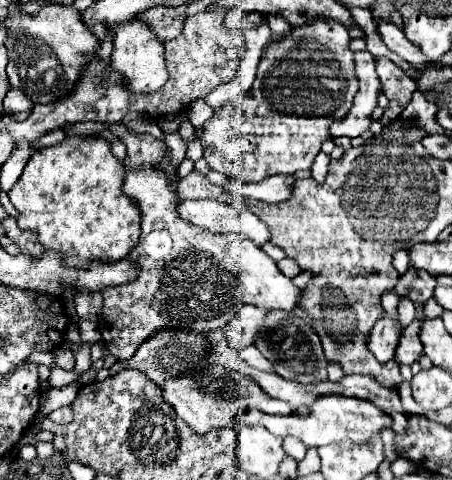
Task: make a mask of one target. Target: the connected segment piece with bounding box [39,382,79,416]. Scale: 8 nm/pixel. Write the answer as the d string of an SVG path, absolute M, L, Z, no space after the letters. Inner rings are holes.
M77 382L65 386L65 388L49 388L47 394L45 394L45 398L43 398L41 410L39 410L41 416L49 416L53 410L57 410L57 408L61 408L65 404L69 406L75 400L77 390L79 390L79 384Z

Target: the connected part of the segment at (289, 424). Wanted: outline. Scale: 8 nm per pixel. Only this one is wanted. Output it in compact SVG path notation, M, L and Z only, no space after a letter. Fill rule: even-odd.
M325 394L321 396L311 408L309 408L309 416L307 418L299 418L297 414L291 416L267 416L259 410L251 410L245 408L245 412L241 412L239 422L243 424L263 424L269 432L273 432L275 436L295 436L301 442L305 442L307 446L323 446L323 444L331 444L337 440L351 440L355 444L365 444L369 442L373 436L377 436L383 428L391 428L393 426L393 418L387 412L381 412L375 404L355 398L355 396L343 396L343 394Z

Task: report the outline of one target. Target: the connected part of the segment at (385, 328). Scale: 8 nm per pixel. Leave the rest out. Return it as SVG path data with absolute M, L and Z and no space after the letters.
M383 312L383 316L375 322L371 336L369 336L369 350L373 352L377 360L389 362L393 358L401 330L403 330L401 322L393 320L387 312Z

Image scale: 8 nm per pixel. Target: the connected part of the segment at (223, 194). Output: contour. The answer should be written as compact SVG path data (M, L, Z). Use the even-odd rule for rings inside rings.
M191 172L189 176L179 180L179 198L187 200L187 198L209 198L209 200L217 200L217 202L229 202L231 194L215 184L211 184L207 180L207 176L199 174L199 172Z

